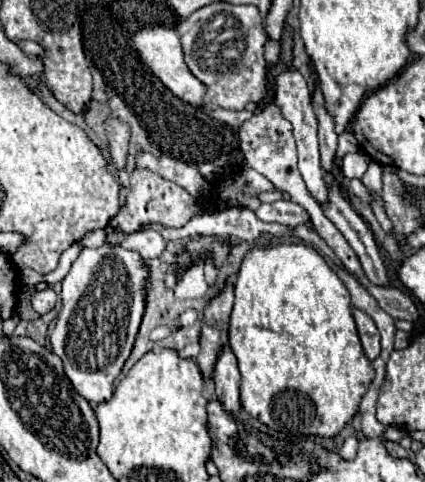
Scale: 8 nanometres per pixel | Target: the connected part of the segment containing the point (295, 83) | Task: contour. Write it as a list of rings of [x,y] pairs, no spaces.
[[[284,70],[282,74],[276,76],[274,80],[276,90],[274,90],[274,102],[278,102],[278,108],[282,110],[282,116],[292,124],[294,128],[294,138],[298,144],[298,170],[306,182],[306,188],[310,190],[312,198],[320,204],[328,204],[330,202],[330,180],[332,176],[322,168],[320,162],[320,150],[318,150],[318,124],[316,124],[316,116],[310,104],[310,90],[308,90],[308,82],[306,78],[298,72],[298,70]]]

